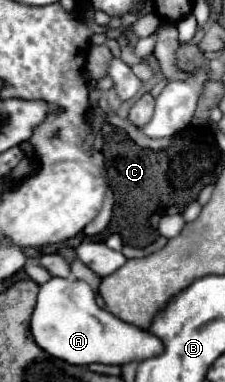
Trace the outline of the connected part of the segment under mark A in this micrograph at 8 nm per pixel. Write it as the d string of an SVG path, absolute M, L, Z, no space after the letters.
M51 278L39 286L36 306L31 318L31 332L35 342L55 358L69 364L111 364L123 366L127 362L141 362L163 352L163 342L135 324L115 318L95 302L95 292L87 282Z

